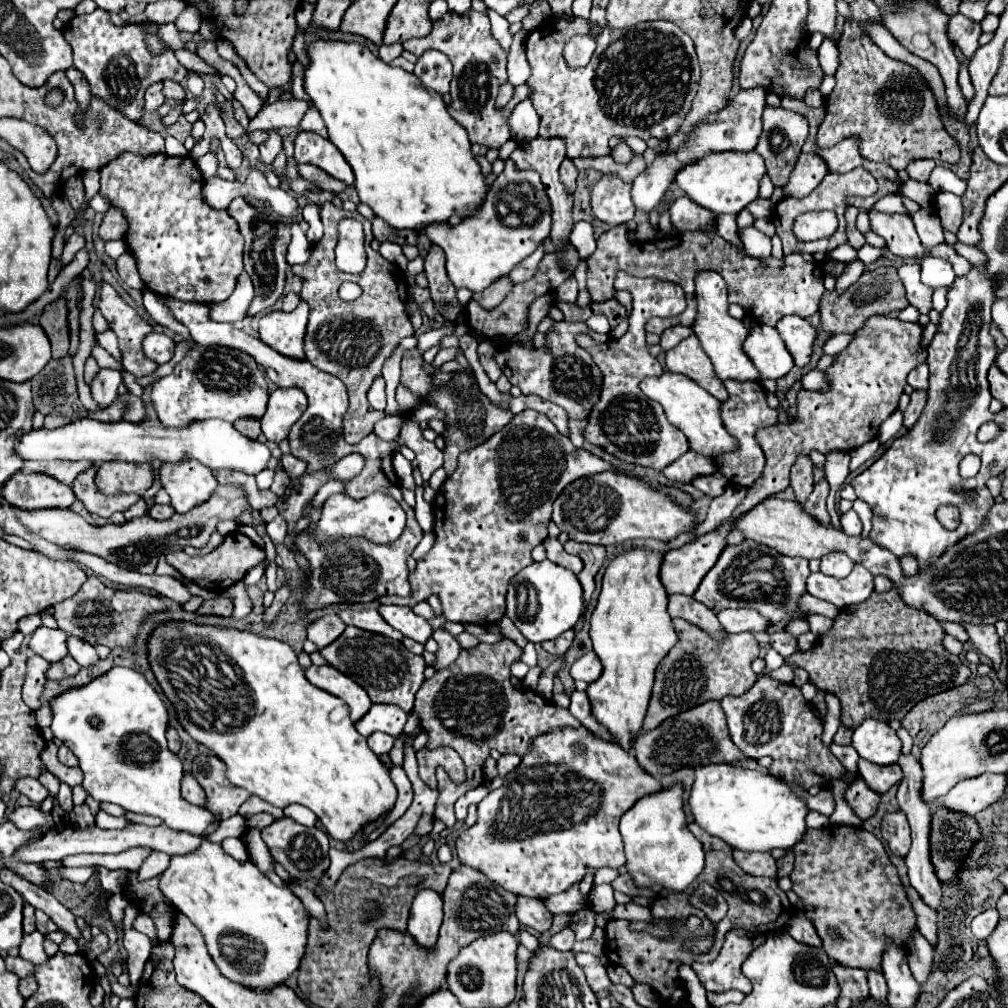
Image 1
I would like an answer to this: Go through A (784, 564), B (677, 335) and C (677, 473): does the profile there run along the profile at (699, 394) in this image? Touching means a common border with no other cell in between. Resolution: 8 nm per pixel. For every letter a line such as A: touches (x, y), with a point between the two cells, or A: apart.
A: apart
B: apart
C: touches (701, 454)

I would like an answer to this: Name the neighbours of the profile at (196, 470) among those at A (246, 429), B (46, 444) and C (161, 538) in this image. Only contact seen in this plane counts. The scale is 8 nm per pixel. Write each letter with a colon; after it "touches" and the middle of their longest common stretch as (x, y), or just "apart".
A: apart
B: touches (200, 462)
C: touches (200, 504)

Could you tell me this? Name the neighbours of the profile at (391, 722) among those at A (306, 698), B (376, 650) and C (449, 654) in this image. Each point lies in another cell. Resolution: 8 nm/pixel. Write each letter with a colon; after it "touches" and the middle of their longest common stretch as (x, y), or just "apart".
A: touches (359, 732)
B: touches (392, 704)
C: apart

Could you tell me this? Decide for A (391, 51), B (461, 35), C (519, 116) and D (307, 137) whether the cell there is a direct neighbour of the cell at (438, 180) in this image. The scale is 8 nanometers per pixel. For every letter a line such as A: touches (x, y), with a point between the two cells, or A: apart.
A: touches (383, 60)
B: touches (459, 124)
C: apart
D: touches (344, 158)

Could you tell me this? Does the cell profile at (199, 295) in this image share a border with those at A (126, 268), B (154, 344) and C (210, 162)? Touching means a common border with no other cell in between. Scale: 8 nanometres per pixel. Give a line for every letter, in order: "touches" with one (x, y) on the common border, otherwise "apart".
A: touches (137, 266)
B: apart
C: touches (198, 169)

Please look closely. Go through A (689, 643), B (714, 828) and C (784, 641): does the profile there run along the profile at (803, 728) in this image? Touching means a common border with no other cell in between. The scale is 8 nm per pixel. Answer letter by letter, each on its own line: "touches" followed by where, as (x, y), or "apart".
A: touches (743, 693)
B: touches (780, 779)
C: apart

